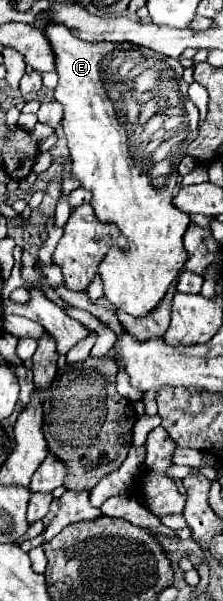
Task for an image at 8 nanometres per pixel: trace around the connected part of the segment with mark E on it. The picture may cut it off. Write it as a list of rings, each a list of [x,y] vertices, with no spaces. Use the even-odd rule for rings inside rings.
[[[49,23],[45,35],[55,53],[59,85],[55,89],[55,101],[63,105],[63,131],[73,159],[73,175],[81,181],[81,187],[93,193],[91,207],[97,213],[97,219],[103,223],[113,223],[129,241],[129,251],[111,249],[99,267],[103,279],[105,297],[121,311],[133,317],[145,317],[155,311],[161,299],[165,297],[171,283],[179,277],[187,263],[187,251],[183,247],[183,235],[191,217],[177,211],[173,205],[173,193],[177,185],[177,165],[185,157],[187,145],[197,137],[199,111],[187,95],[187,83],[183,81],[183,67],[177,59],[153,53],[151,49],[131,45],[131,43],[85,43],[79,37],[71,35],[65,25]],[[149,79],[161,79],[157,85]],[[141,109],[173,109],[169,113],[159,111],[163,117],[179,117],[175,129],[161,127],[161,133],[153,133],[149,141],[143,141],[145,119],[141,119]]]

